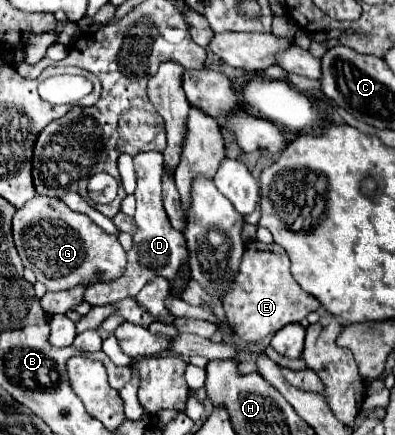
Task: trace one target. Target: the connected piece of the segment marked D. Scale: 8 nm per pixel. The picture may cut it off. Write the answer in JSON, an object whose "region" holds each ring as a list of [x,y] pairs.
{"region":[[[142,152],[134,156],[134,168],[138,176],[138,186],[136,186],[136,214],[134,214],[134,246],[128,252],[128,268],[118,282],[104,282],[104,284],[94,284],[86,288],[82,300],[88,302],[90,306],[106,306],[106,304],[116,304],[116,300],[124,298],[134,298],[152,278],[162,276],[168,280],[170,290],[174,292],[184,292],[188,288],[188,278],[182,274],[182,266],[188,266],[188,248],[184,234],[174,230],[170,226],[170,220],[164,212],[162,206],[162,174],[164,174],[164,164],[162,164],[162,152]]]}

